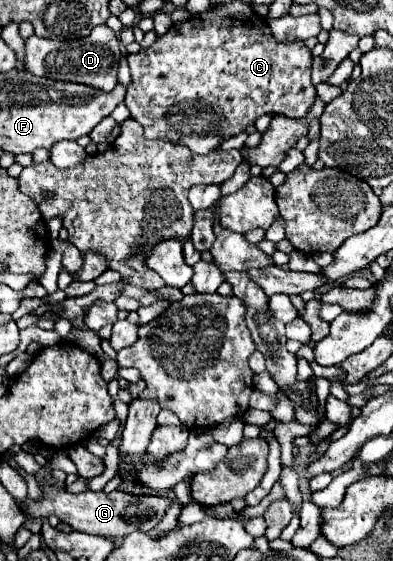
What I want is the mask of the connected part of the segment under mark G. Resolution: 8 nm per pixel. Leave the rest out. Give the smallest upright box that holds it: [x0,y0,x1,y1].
[22,485,170,539]

